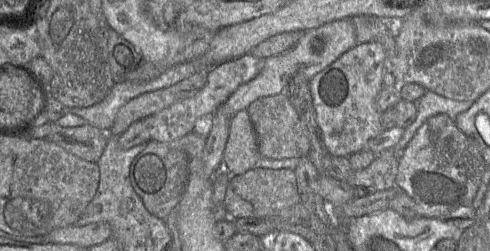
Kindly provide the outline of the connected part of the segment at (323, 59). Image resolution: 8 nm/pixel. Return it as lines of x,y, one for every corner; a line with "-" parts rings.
350,18
332,21
304,32
298,43
287,52
265,58
261,72
251,81
239,86
224,103
225,112
231,118
237,112
247,109
253,101
261,97
286,92
286,86
291,75
302,72
307,78
311,79
357,44
354,23

